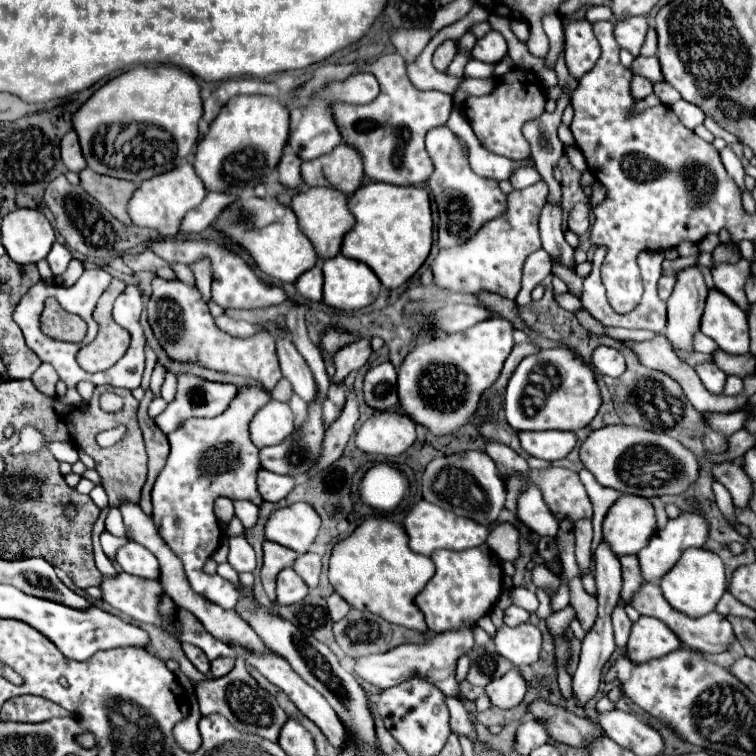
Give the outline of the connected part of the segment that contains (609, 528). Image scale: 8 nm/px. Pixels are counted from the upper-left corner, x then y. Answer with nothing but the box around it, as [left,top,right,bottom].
[604,494,656,556]

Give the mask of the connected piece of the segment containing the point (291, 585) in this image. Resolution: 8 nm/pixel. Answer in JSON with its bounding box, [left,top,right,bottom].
[278,568,308,606]

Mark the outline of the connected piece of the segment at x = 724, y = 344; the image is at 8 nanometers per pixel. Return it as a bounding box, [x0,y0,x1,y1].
[700,288,748,354]

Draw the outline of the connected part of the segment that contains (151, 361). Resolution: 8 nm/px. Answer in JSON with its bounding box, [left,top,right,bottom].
[141,344,156,391]

